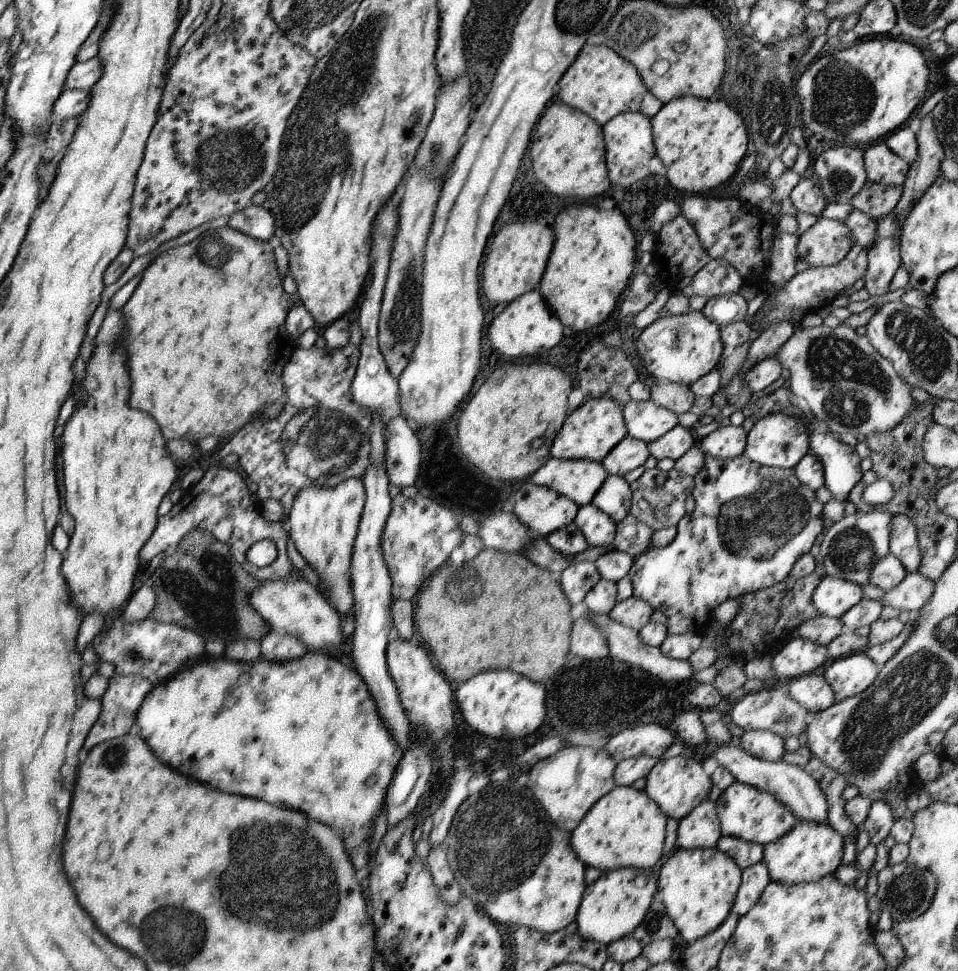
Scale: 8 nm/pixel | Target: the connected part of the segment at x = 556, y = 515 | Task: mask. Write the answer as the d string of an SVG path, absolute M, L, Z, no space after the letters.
M526 481L520 486L514 495L514 500L514 514L532 534L538 537L547 537L555 530L560 530L568 526L569 523L574 523L574 518L576 518L579 509L579 506L570 498L558 494L551 488L534 484L532 481Z

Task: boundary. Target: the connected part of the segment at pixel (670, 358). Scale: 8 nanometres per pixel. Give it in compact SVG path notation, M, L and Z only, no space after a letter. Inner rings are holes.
M702 311L668 314L658 317L642 330L637 339L636 351L644 361L646 370L659 382L691 385L716 368L724 355L721 327L711 321Z

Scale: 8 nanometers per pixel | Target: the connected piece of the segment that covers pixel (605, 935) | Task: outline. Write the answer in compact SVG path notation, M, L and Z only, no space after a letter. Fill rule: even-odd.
M628 867L603 872L584 890L575 918L580 936L584 940L608 945L624 936L632 935L650 910L657 888L657 879L652 869Z

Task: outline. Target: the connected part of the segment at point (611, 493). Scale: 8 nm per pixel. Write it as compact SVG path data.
M609 475L591 503L617 523L629 515L632 497L632 489L625 477Z

